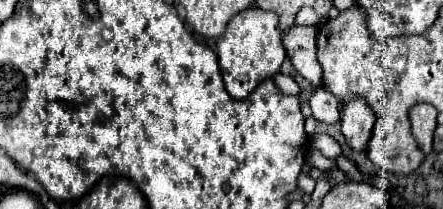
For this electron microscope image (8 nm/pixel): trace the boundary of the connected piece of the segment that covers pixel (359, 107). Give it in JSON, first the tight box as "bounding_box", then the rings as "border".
{"bounding_box":[342,100,374,152],"border":[[[354,100],[352,104],[342,106],[342,134],[352,150],[362,152],[368,148],[372,124],[374,116],[364,100]]]}

